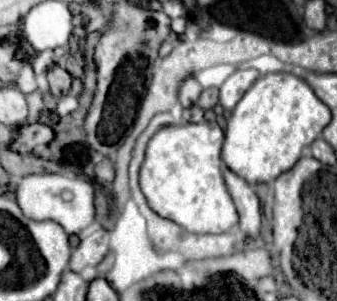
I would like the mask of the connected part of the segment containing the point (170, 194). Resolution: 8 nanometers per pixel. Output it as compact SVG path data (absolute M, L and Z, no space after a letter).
M213 121L165 125L147 143L139 187L153 211L193 233L223 233L239 223L221 175L223 129Z

